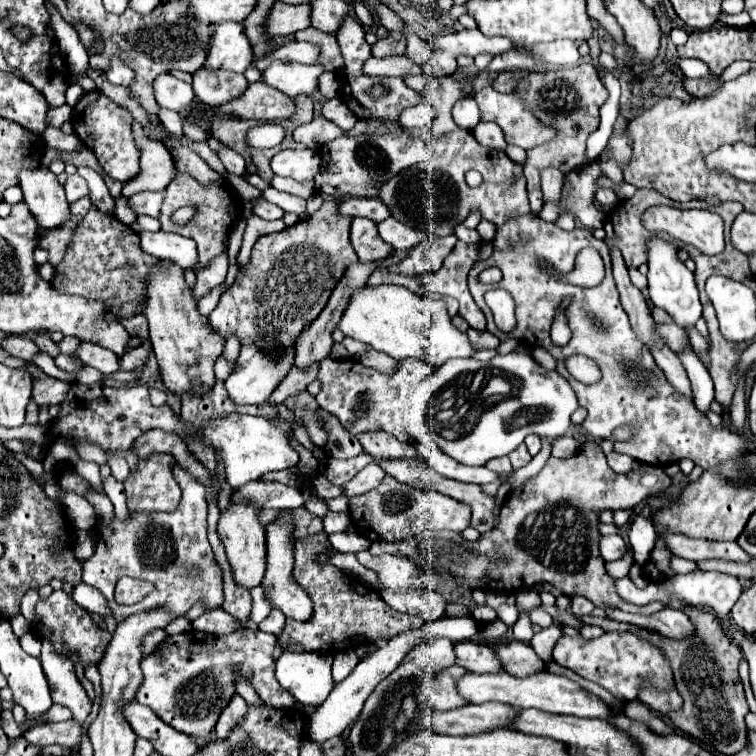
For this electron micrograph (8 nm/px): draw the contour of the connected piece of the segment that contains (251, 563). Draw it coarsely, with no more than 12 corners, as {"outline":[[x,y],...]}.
{"outline":[[234,506],[218,534],[234,582],[246,590],[266,572],[258,510]]}

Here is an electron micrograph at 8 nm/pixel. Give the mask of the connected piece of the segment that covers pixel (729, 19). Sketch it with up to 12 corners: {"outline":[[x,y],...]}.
{"outline":[[745,11],[737,15],[721,12],[718,21],[735,28],[744,28],[752,23]]}

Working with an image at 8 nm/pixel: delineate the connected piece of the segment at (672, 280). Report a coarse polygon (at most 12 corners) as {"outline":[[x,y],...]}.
{"outline":[[664,238],[646,240],[648,290],[688,332],[702,316],[694,274]]}

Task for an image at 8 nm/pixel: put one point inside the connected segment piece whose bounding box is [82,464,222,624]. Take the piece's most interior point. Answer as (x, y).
(160, 548)

